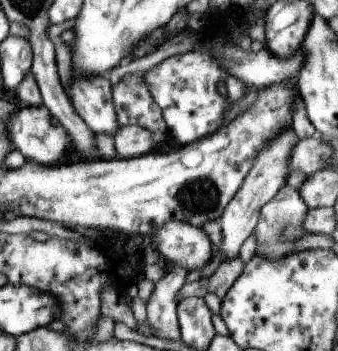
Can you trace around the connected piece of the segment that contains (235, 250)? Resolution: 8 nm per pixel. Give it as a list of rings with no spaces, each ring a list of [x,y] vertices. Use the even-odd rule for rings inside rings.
[[[291,126],[279,134],[279,137],[257,156],[256,162],[244,179],[241,189],[234,195],[221,217],[217,219],[220,223],[222,237],[218,247],[225,256],[225,260],[231,261],[240,256],[240,248],[254,232],[257,225],[260,209],[268,201],[271,201],[287,183],[288,157],[298,140],[299,138],[294,134]]]

